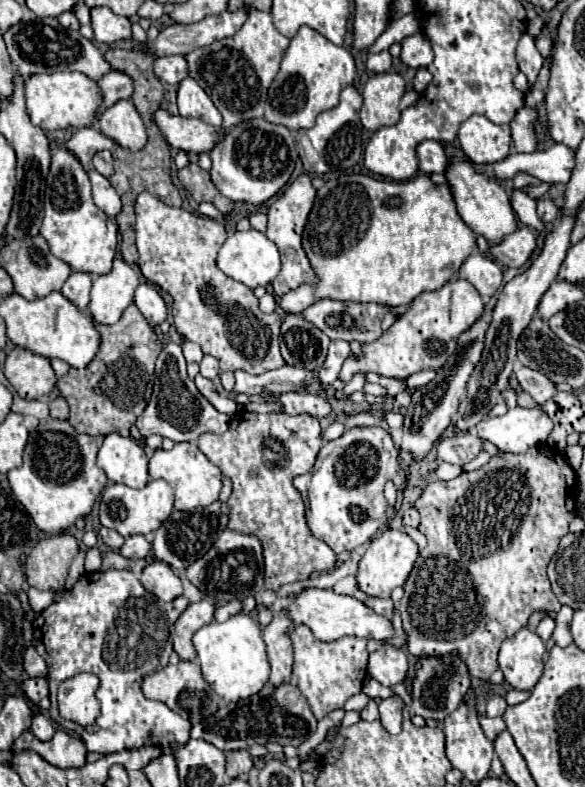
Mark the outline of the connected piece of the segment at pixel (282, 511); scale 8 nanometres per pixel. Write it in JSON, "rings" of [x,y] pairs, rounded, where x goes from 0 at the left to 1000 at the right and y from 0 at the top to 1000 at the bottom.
{"rings":[[[410,524],[393,534],[393,544],[383,551],[345,551],[338,557],[338,569],[345,577],[373,592],[397,610],[397,628],[390,633],[393,640],[393,663],[390,671],[434,679],[451,696],[451,747],[475,750],[482,742],[523,737],[533,727],[568,724],[574,717],[574,704],[544,684],[533,681],[520,658],[520,635],[499,610],[533,597],[537,584],[550,569],[547,539],[530,526],[438,526],[438,524]]]}

